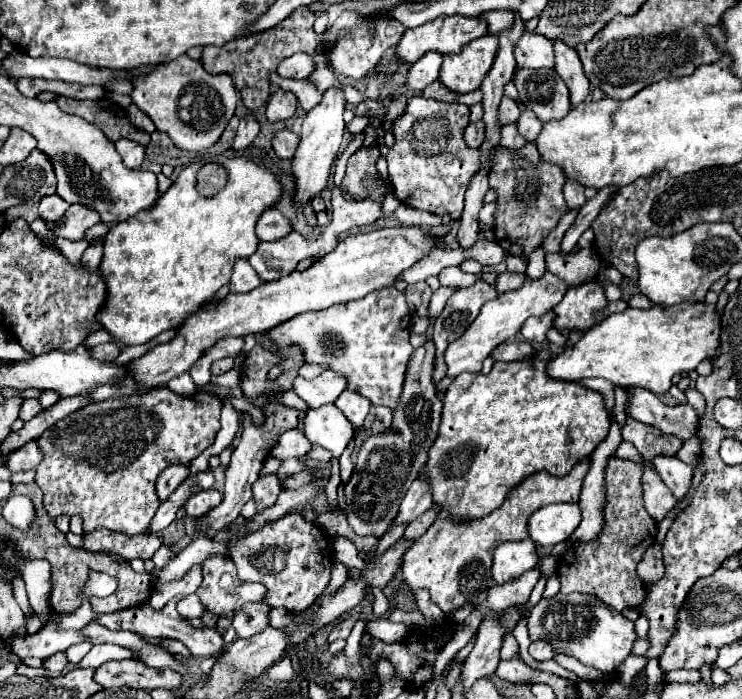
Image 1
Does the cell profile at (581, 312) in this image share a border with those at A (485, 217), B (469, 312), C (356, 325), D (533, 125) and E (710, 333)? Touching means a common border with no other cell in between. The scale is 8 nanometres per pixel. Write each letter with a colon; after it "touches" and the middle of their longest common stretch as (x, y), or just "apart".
A: apart
B: apart
C: apart
D: apart
E: touches (587, 329)

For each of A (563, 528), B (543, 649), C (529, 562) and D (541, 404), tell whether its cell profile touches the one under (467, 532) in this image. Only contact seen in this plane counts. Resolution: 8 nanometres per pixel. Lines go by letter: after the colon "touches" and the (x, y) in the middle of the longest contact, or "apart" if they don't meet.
A: touches (542, 507)
B: apart
C: touches (493, 551)
D: touches (516, 485)

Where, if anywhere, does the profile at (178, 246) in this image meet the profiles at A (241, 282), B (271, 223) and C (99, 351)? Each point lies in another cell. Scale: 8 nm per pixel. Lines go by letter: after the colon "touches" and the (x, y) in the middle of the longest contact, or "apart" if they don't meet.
A: touches (233, 265)
B: touches (258, 220)
C: touches (117, 344)

